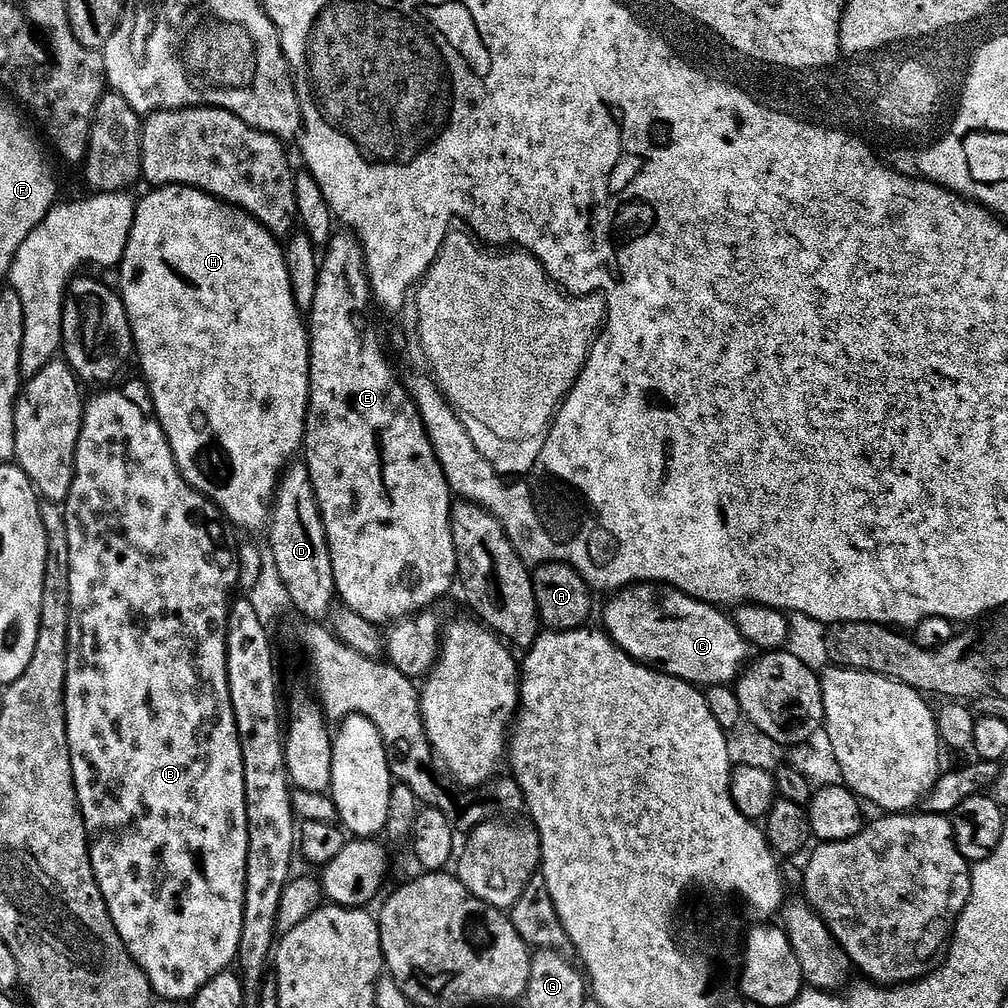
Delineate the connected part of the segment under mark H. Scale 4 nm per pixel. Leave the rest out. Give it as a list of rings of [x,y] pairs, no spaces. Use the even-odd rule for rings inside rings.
[[[165,184],[153,187],[152,192],[137,199],[132,213],[132,229],[128,231],[128,241],[124,247],[124,256],[120,259],[120,285],[118,291],[128,315],[128,325],[132,331],[135,359],[140,359],[140,372],[148,383],[147,395],[154,418],[164,431],[172,451],[181,478],[195,492],[208,497],[222,513],[229,525],[237,524],[240,528],[265,527],[270,516],[270,500],[278,484],[278,477],[285,467],[288,455],[301,447],[304,438],[305,404],[308,398],[309,368],[309,329],[305,317],[295,304],[290,278],[287,276],[286,262],[281,241],[248,213],[218,200],[201,188],[189,188],[187,184]]]

